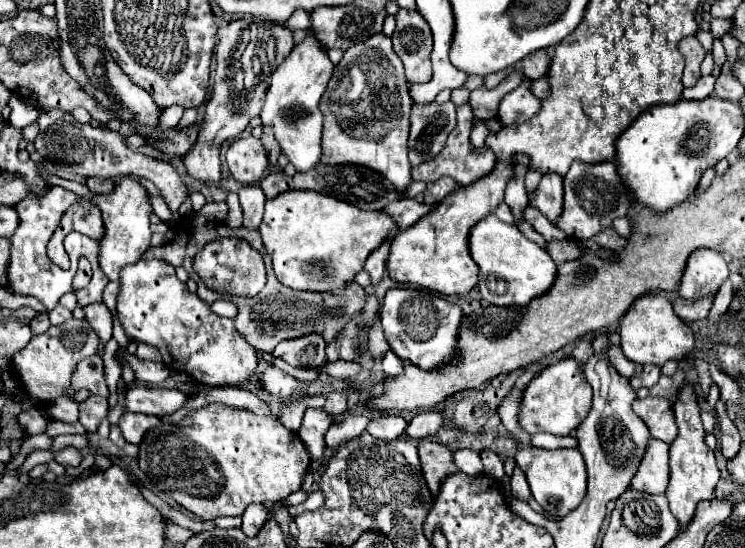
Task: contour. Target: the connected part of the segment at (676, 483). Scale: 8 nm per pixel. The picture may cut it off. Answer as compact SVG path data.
M684 387L674 401L674 415L678 425L678 437L670 445L670 485L666 489L666 499L670 503L672 515L678 519L682 527L688 527L696 505L700 501L710 501L714 497L716 483L720 479L720 471L716 467L714 451L704 443L704 429L700 421L700 407L692 387Z

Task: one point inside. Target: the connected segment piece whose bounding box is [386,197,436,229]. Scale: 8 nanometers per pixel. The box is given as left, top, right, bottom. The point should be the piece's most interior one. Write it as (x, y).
(406, 212)

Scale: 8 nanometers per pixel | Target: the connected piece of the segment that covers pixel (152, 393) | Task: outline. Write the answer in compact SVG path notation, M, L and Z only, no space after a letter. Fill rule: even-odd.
M130 387L126 389L126 413L150 413L150 415L172 415L186 405L186 395L178 389L156 389L156 387Z

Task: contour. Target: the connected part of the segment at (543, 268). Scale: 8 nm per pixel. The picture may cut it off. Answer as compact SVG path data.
M494 213L478 221L468 239L470 255L480 269L478 289L484 301L492 305L520 305L526 307L532 297L546 293L556 277L556 265L542 247L526 239L518 227L500 221Z

